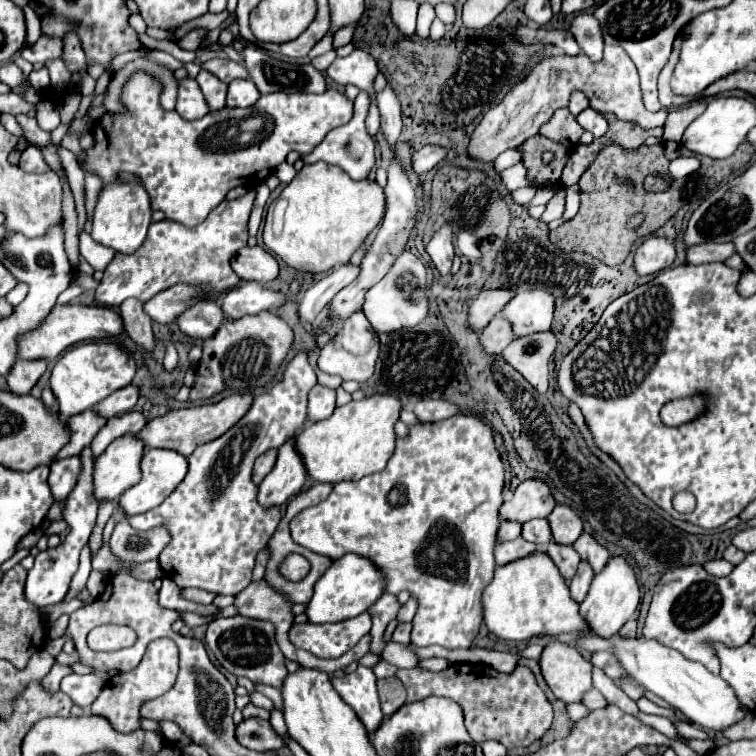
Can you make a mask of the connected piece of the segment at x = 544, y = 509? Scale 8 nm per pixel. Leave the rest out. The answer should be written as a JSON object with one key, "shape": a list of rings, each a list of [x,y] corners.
{"shape":[[[524,480],[516,490],[512,500],[500,506],[500,518],[512,522],[528,522],[534,518],[546,518],[554,508],[554,498],[548,486],[540,480]]]}

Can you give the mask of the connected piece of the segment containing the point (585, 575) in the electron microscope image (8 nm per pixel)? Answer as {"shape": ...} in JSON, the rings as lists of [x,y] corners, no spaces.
{"shape":[[[580,562],[576,576],[570,580],[570,596],[574,602],[580,604],[586,598],[592,578],[594,578],[594,574],[592,574],[592,568],[588,566],[588,562]]]}

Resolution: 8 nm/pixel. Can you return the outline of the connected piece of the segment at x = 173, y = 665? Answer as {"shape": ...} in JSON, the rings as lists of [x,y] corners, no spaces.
{"shape":[[[154,640],[154,642],[150,642],[140,666],[130,672],[114,674],[106,682],[104,690],[100,692],[100,698],[96,698],[92,702],[88,712],[94,716],[108,718],[110,726],[122,734],[134,732],[140,728],[140,706],[152,698],[158,698],[166,690],[170,690],[176,680],[176,674],[178,674],[178,650],[176,650],[174,642],[172,640]]]}

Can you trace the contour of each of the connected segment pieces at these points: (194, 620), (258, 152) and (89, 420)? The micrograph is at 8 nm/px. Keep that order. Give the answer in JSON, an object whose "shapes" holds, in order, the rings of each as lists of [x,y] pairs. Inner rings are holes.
{"shapes":[[[[177,612],[181,615],[184,623],[190,628],[200,626],[203,624],[208,625],[215,619],[214,616],[198,616],[197,614],[194,614],[192,612]]],[[[144,70],[134,72],[120,94],[126,110],[118,114],[104,114],[92,132],[94,146],[82,150],[84,156],[76,156],[76,160],[84,172],[96,174],[102,180],[102,186],[118,182],[120,174],[134,174],[146,188],[152,210],[162,210],[168,220],[180,222],[188,228],[200,224],[232,188],[258,186],[280,162],[286,160],[292,150],[308,154],[308,150],[314,150],[314,146],[318,146],[332,128],[350,122],[354,114],[352,102],[336,88],[328,88],[322,94],[272,92],[260,96],[252,108],[222,108],[200,120],[184,120],[176,112],[166,112],[160,106],[160,94],[162,84],[158,78]]],[[[86,410],[78,416],[72,416],[66,420],[66,428],[70,432],[70,442],[56,454],[54,460],[62,460],[68,456],[78,456],[80,450],[92,442],[92,438],[98,434],[98,430],[106,424],[106,418],[100,418],[92,410]]]]}

